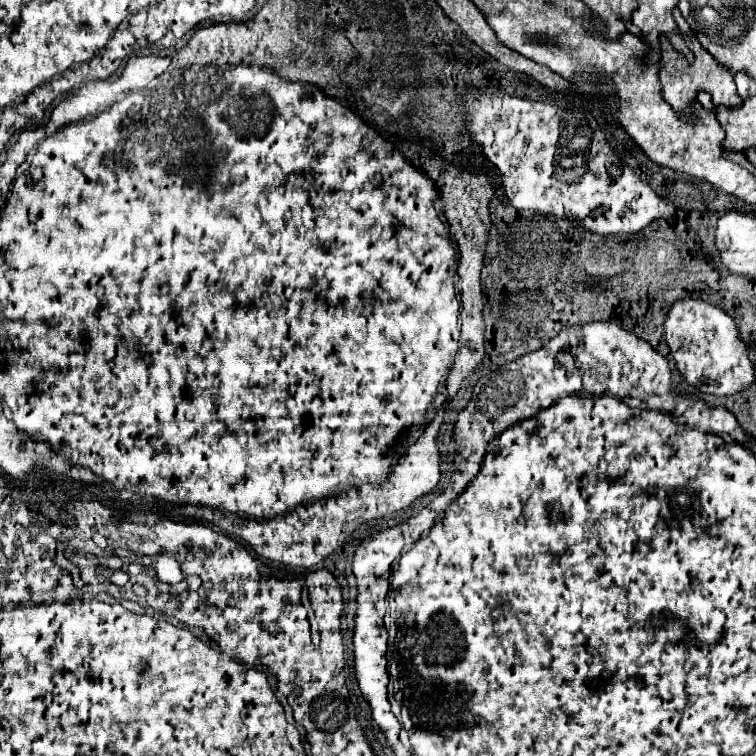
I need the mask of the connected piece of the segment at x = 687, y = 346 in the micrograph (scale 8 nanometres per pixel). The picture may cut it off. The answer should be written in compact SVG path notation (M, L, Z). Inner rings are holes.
M692 298L674 302L666 316L664 332L680 374L700 392L730 396L754 380L754 368L746 356L746 346L738 336L734 320L722 308Z

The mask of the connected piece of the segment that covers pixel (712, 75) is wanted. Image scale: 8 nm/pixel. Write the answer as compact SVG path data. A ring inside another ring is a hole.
M660 38L660 52L662 52L662 66L660 68L660 84L662 84L662 96L664 100L672 106L674 112L684 114L694 102L696 102L696 94L704 88L704 92L708 92L712 96L714 106L728 106L728 108L738 108L740 106L740 96L736 94L736 84L732 74L726 74L726 70L720 70L720 64L706 52L706 50L696 50L696 58L692 64L686 64L680 54L676 50L672 50L672 46L668 46L668 42L664 42L664 38Z

